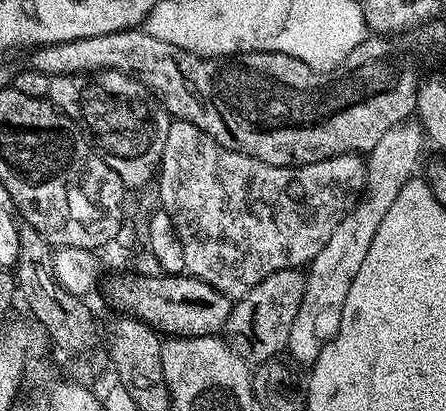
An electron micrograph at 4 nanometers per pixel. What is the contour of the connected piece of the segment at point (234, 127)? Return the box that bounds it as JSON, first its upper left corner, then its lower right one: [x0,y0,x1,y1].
[30,29,420,167]

